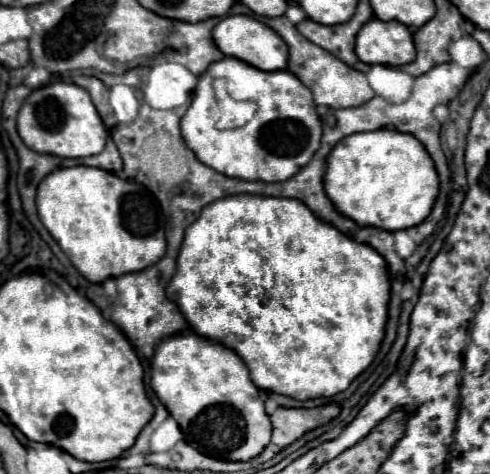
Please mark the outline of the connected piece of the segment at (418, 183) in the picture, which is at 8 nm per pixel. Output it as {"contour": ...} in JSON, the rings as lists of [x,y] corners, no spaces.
{"contour":[[[378,129],[368,133],[354,133],[344,137],[326,159],[326,175],[324,175],[324,189],[338,213],[356,221],[360,227],[376,227],[384,231],[400,231],[420,225],[432,211],[432,205],[438,195],[438,175],[434,169],[432,157],[426,153],[424,145],[400,131]]]}

